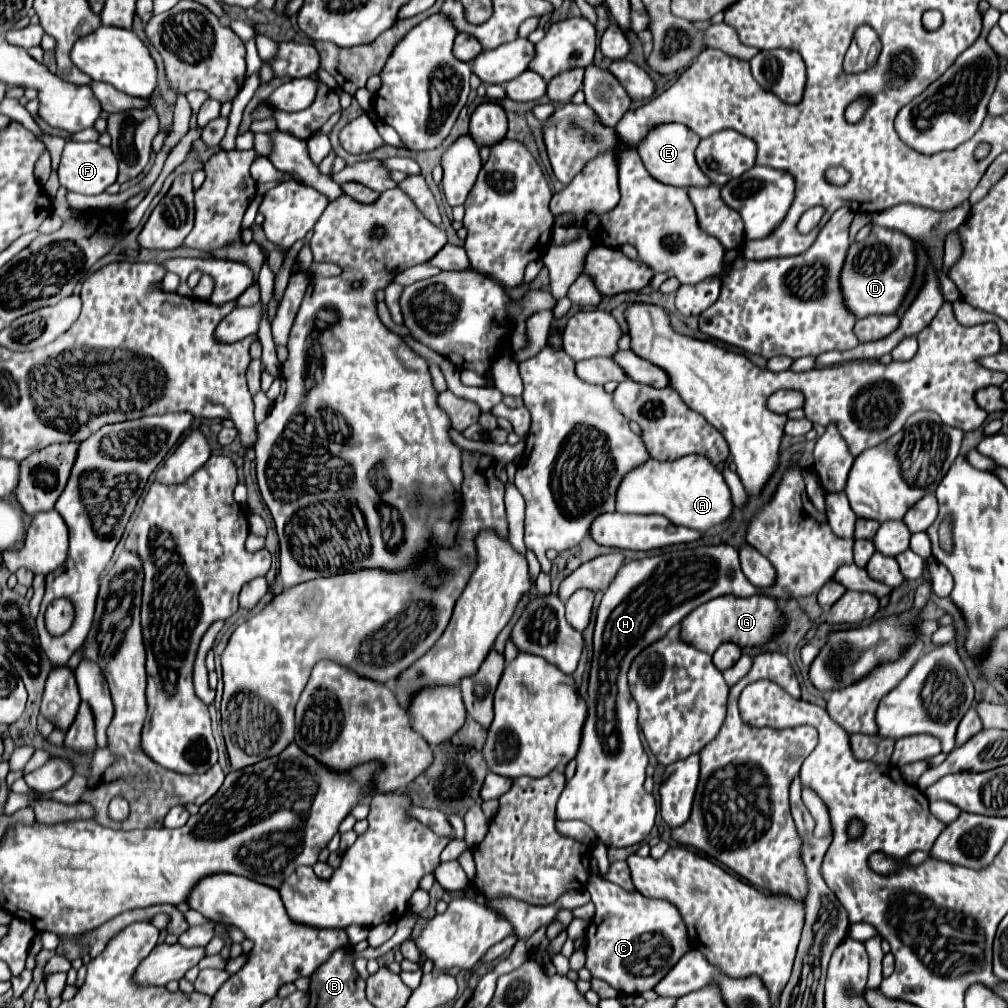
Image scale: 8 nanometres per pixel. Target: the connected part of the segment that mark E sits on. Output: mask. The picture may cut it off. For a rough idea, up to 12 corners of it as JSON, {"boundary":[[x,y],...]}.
{"boundary":[[678,122],[654,126],[638,154],[656,180],[708,186],[696,166],[700,136]]}

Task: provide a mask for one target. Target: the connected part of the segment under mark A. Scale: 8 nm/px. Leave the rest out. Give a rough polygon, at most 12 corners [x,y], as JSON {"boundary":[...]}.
{"boundary":[[704,456],[648,460],[616,494],[622,514],[706,532],[732,516]]}

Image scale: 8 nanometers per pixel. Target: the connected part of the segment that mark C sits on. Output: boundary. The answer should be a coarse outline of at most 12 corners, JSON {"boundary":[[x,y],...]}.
{"boundary":[[600,876],[586,968],[622,994],[652,990],[690,950],[670,902]]}

